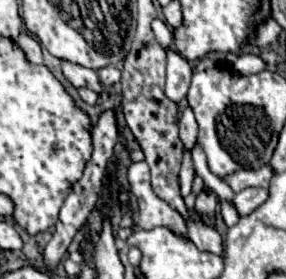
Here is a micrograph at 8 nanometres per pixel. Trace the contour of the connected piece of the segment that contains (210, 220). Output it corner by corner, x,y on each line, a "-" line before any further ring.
203,186
196,198
195,209
202,215
204,223
212,228
216,226
217,205
217,195
207,186

